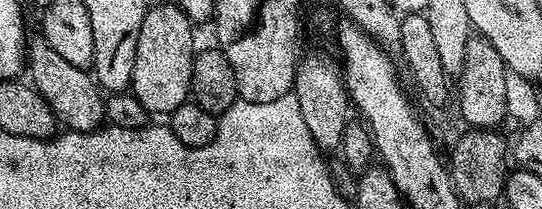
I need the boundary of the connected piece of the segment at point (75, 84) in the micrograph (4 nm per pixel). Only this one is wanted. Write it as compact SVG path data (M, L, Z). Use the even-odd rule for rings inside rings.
M42 37L30 40L27 48L26 66L30 82L45 97L49 109L53 109L56 120L68 131L96 131L105 123L105 95L98 83L84 68L69 65Z

